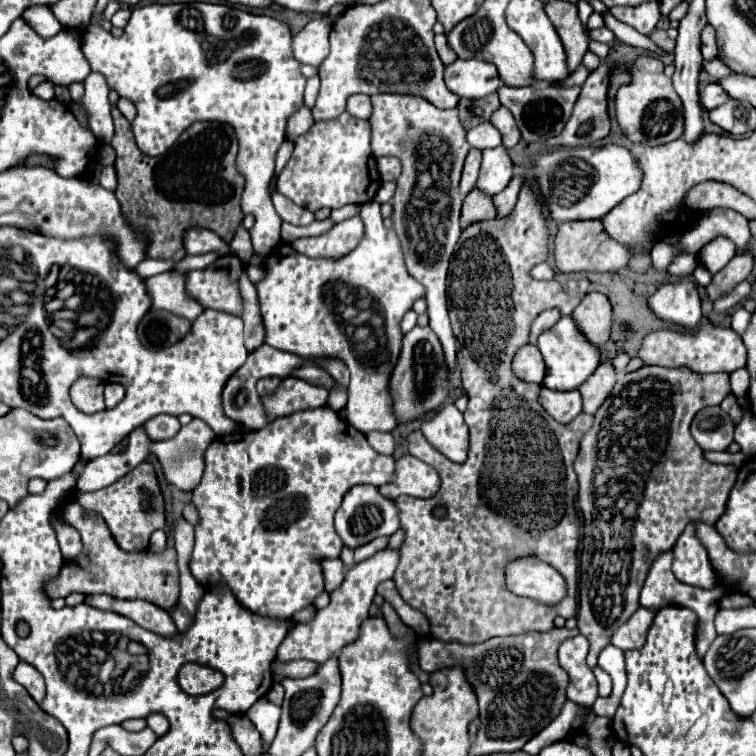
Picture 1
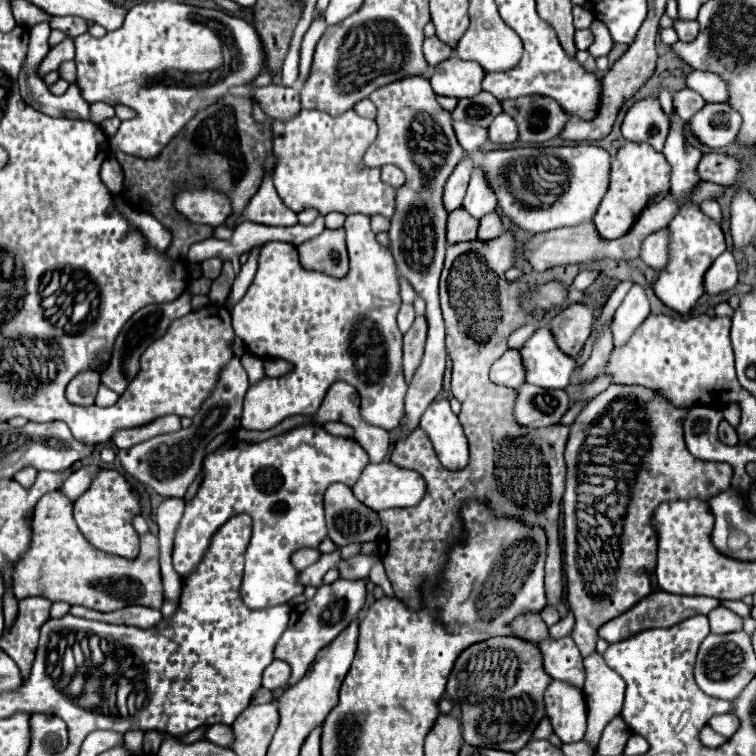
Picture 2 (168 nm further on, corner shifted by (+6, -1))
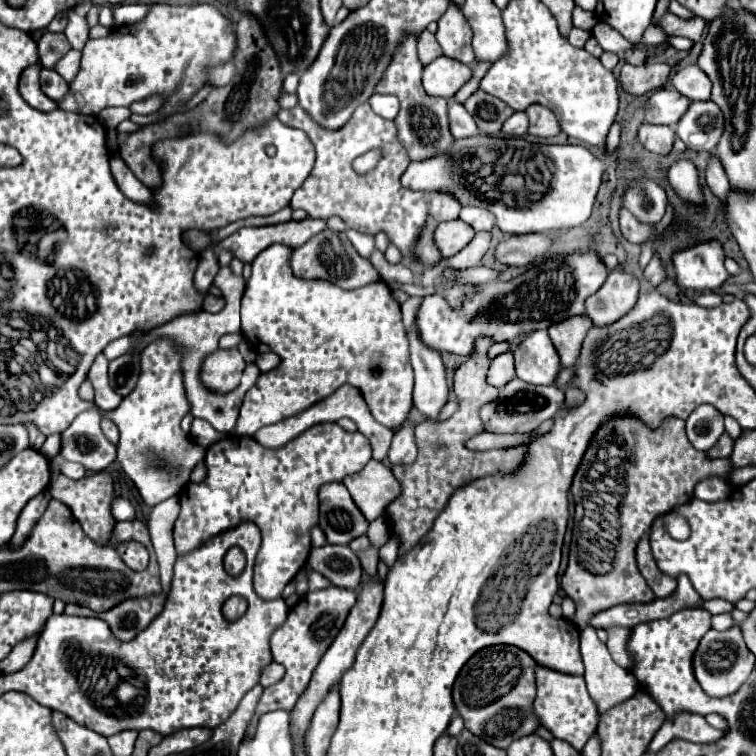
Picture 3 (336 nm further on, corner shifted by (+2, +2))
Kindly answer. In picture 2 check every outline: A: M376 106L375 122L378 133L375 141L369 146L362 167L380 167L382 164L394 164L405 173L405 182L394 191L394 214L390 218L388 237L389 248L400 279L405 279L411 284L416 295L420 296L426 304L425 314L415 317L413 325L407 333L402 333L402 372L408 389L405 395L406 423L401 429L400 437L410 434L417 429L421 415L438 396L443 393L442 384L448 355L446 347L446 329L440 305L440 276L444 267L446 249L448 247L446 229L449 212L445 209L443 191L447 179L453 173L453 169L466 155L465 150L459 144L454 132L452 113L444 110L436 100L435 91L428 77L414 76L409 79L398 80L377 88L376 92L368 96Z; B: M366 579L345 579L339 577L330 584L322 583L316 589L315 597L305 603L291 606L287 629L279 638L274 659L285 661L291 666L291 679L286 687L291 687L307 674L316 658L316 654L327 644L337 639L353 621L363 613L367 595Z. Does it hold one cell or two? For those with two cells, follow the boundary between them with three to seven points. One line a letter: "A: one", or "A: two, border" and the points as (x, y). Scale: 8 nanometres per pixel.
A: two, border (424, 314), (427, 325), (425, 345), (420, 363), (409, 383)
B: one

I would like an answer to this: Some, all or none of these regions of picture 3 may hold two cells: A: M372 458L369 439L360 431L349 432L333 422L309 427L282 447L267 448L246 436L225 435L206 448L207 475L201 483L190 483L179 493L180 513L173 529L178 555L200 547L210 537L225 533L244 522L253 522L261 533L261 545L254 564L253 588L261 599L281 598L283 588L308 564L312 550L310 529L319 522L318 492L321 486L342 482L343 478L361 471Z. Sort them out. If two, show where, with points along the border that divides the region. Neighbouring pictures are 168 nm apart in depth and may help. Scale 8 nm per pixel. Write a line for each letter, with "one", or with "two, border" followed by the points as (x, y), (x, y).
A: one

